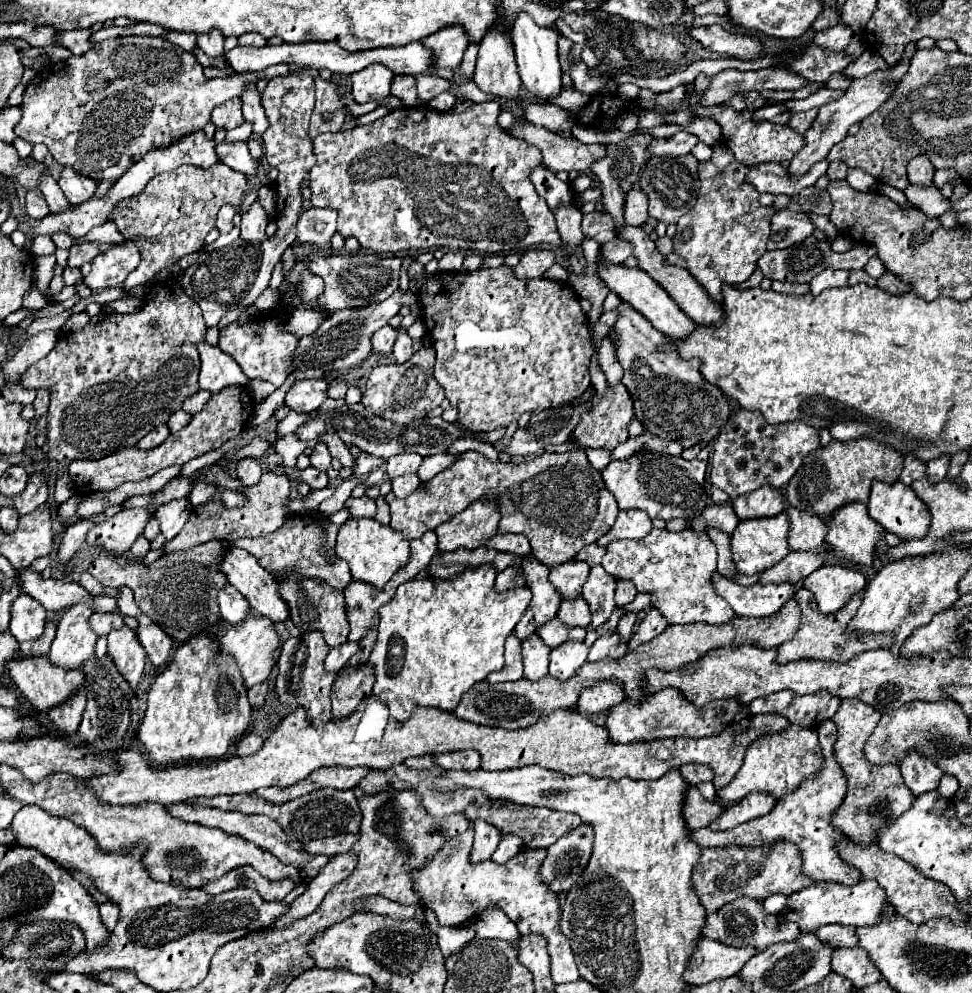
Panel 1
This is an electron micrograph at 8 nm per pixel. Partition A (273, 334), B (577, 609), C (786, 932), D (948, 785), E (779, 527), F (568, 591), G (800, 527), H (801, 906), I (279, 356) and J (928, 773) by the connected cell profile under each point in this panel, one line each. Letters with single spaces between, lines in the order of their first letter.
A I
B
C
D
E
F
G
H
J

